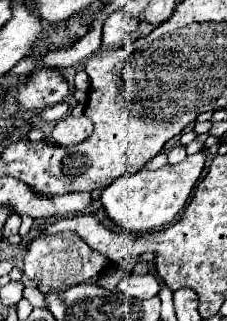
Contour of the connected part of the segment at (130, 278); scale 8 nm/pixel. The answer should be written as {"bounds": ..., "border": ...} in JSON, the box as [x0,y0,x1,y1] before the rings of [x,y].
{"bounds":[116,273,159,299],"border":[[[129,273],[123,281],[118,283],[116,289],[128,298],[149,299],[159,293],[159,283],[151,273],[147,275]]]}

